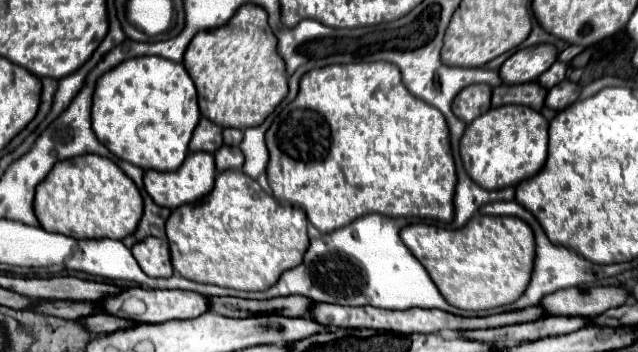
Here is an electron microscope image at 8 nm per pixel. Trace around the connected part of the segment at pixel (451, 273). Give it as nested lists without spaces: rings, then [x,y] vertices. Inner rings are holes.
[[[474,214],[460,230],[430,224],[410,224],[400,232],[402,242],[432,274],[442,296],[462,310],[492,310],[516,302],[532,278],[536,240],[532,228],[514,216]]]

